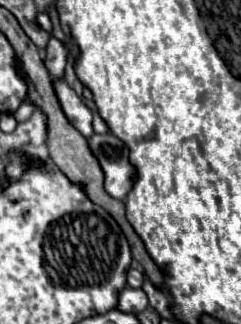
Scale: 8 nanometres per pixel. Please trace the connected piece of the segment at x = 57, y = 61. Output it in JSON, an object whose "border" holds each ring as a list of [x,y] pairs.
{"border":[[[57,38],[49,40],[47,54],[45,54],[45,66],[49,66],[49,72],[53,74],[53,78],[63,78],[67,54],[69,54],[67,46],[61,40],[57,40]]]}

